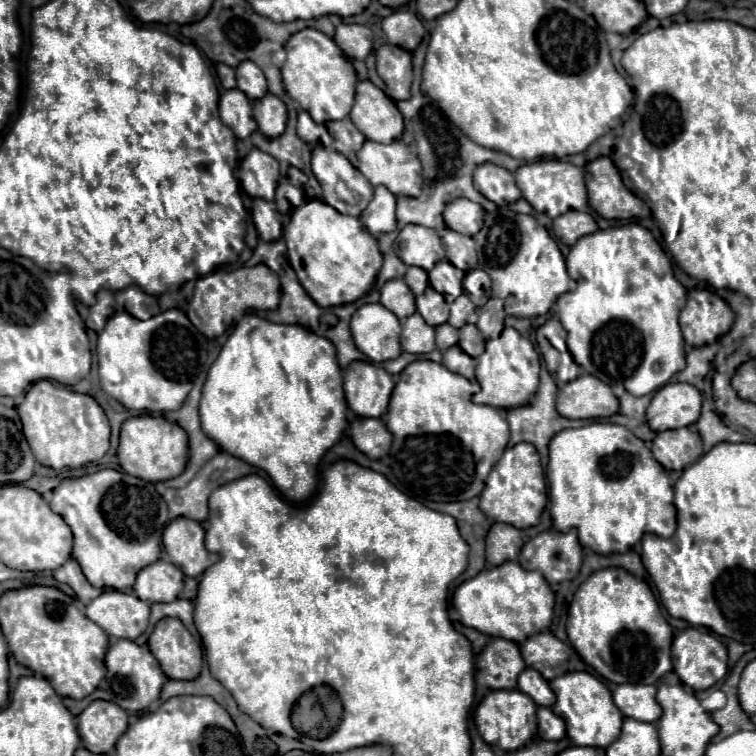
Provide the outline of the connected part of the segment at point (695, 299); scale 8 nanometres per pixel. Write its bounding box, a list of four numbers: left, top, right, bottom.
[679,289,735,347]

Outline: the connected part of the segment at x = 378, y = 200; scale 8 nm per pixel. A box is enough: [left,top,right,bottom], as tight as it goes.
[359,185,397,235]

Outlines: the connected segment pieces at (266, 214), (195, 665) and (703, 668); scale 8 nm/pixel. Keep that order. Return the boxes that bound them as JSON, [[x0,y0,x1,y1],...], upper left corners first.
[[251,197,281,241],[149,617,203,679],[671,627,727,691]]

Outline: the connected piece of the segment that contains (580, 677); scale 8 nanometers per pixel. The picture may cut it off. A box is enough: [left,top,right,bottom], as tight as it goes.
[549,671,623,749]

